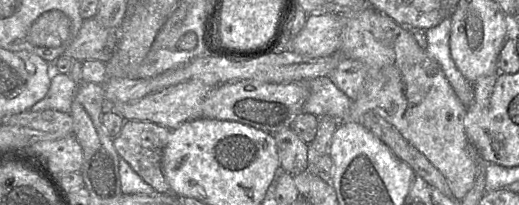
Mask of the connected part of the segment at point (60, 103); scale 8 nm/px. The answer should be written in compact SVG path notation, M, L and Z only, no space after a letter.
M53 72L48 92L43 99L34 104L29 110L43 111L51 109L70 114L78 85L69 74Z

